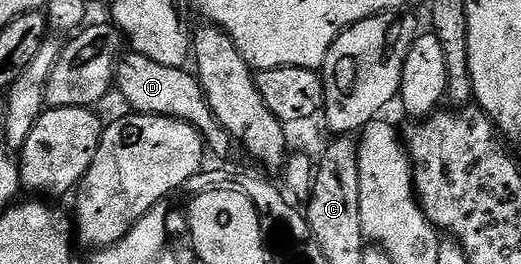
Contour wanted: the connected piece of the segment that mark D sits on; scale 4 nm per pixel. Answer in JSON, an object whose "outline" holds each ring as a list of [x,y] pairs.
{"outline":[[[129,52],[117,63],[115,86],[118,91],[121,89],[122,96],[129,101],[130,111],[183,120],[201,133],[212,157],[214,154],[217,158],[225,158],[235,150],[234,140],[215,116],[211,104],[207,104],[207,96],[196,73],[189,71],[188,74],[187,71],[180,66],[155,64],[155,60],[147,60],[147,56]]]}

